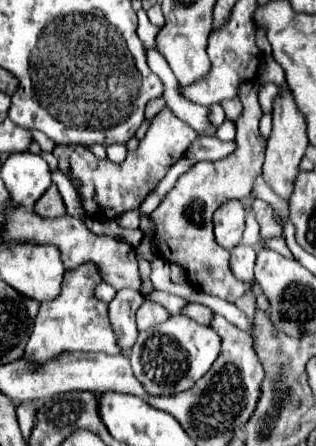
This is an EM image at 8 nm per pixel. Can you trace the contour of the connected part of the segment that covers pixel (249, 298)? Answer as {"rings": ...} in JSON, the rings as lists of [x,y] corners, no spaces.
{"rings":[[[253,282],[253,284],[251,284],[251,290],[245,292],[245,296],[241,296],[241,298],[235,302],[249,318],[253,318],[253,314],[255,314],[255,294],[257,294],[255,290],[257,290],[257,284]]]}

